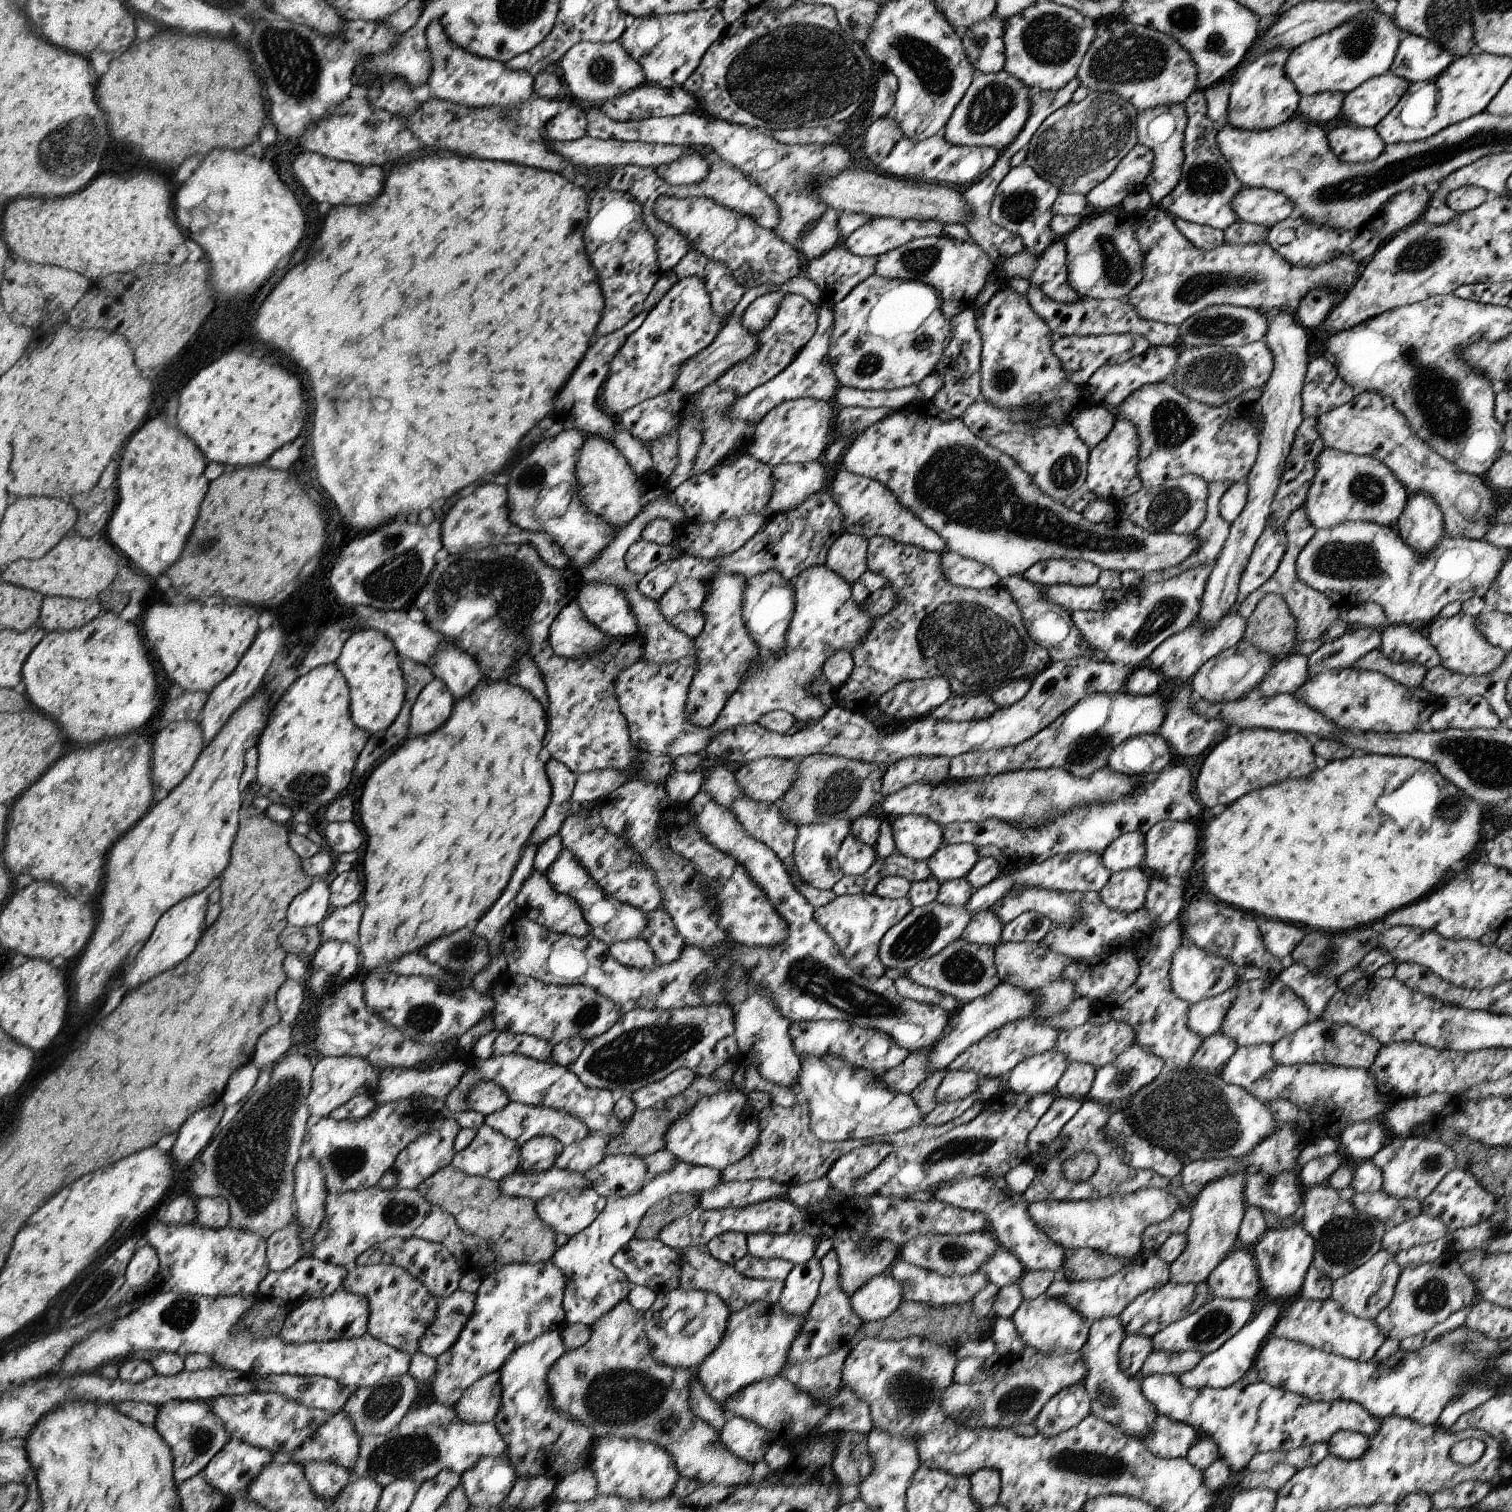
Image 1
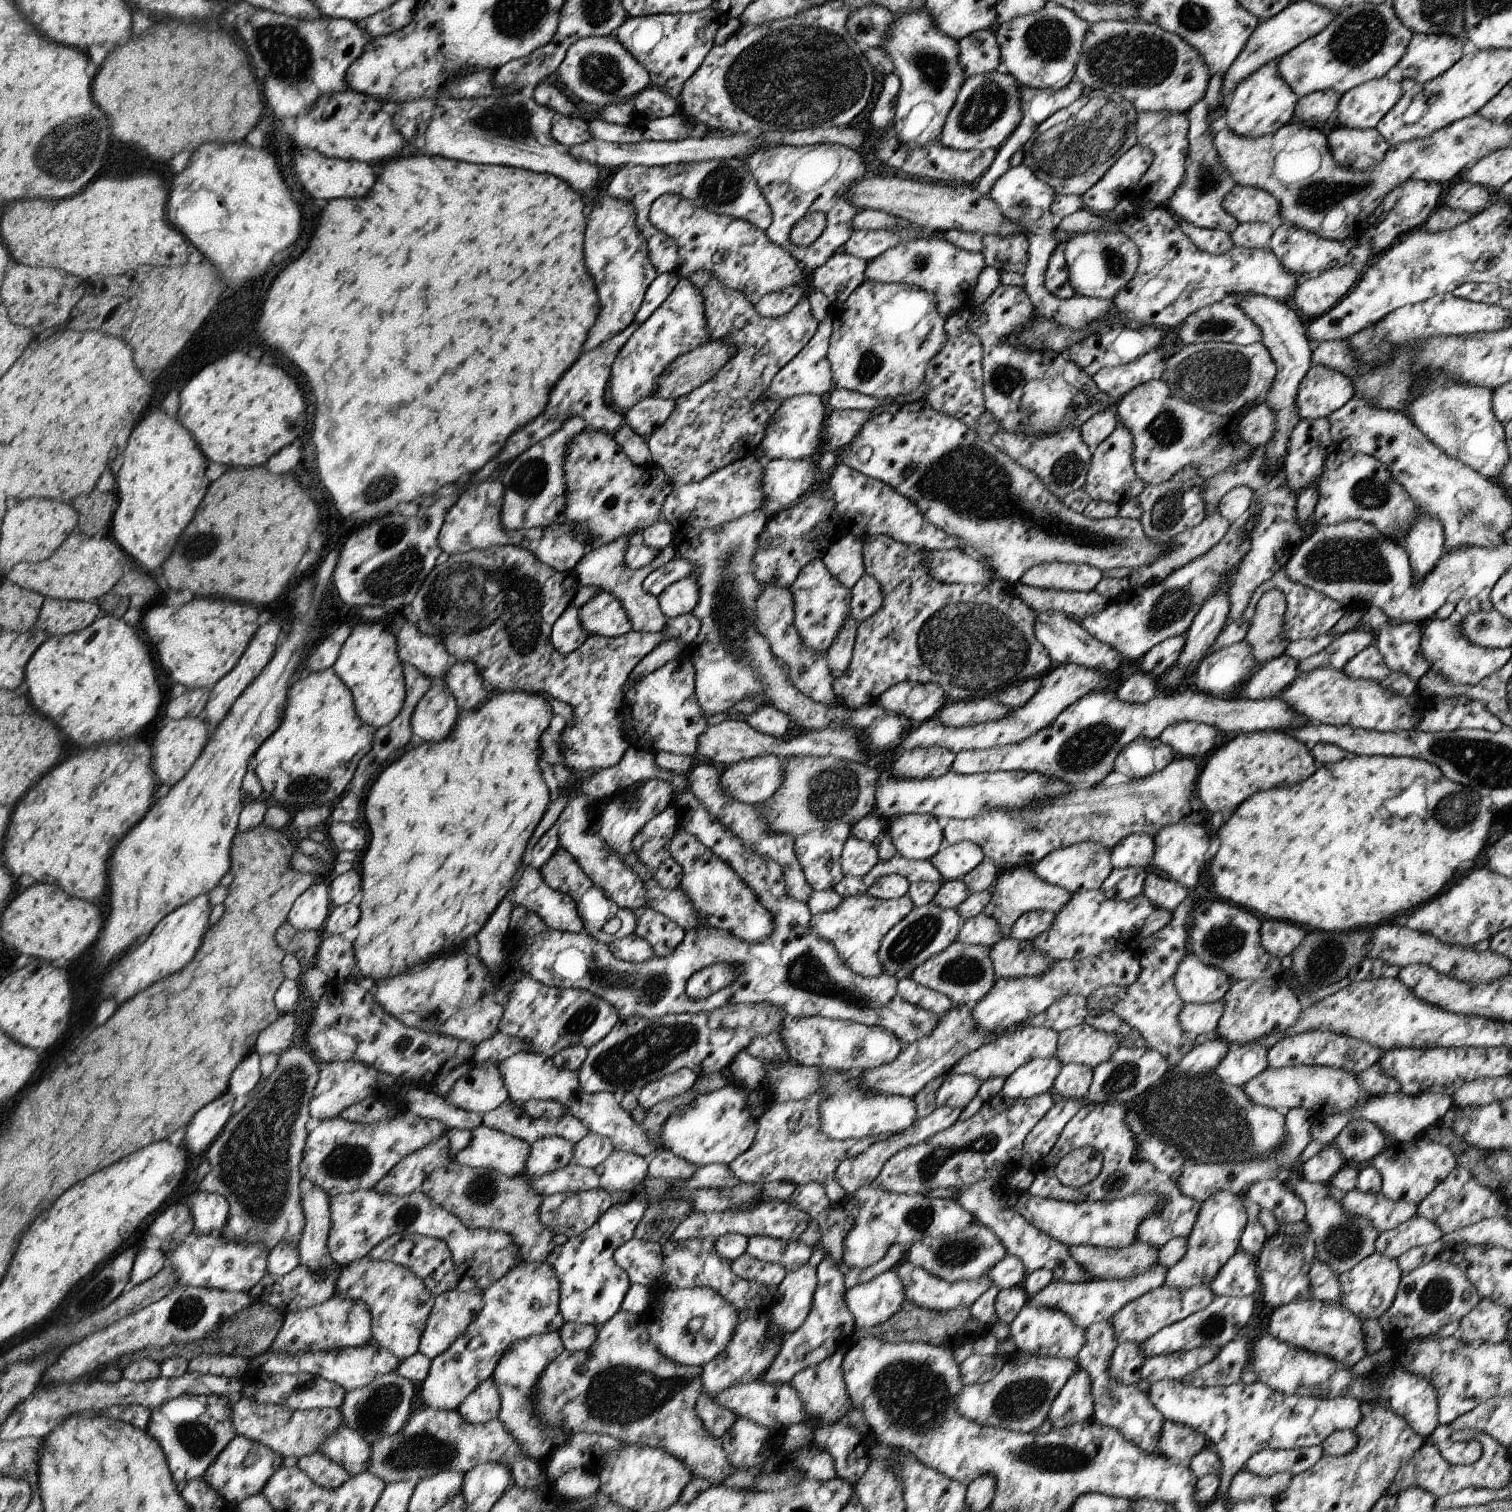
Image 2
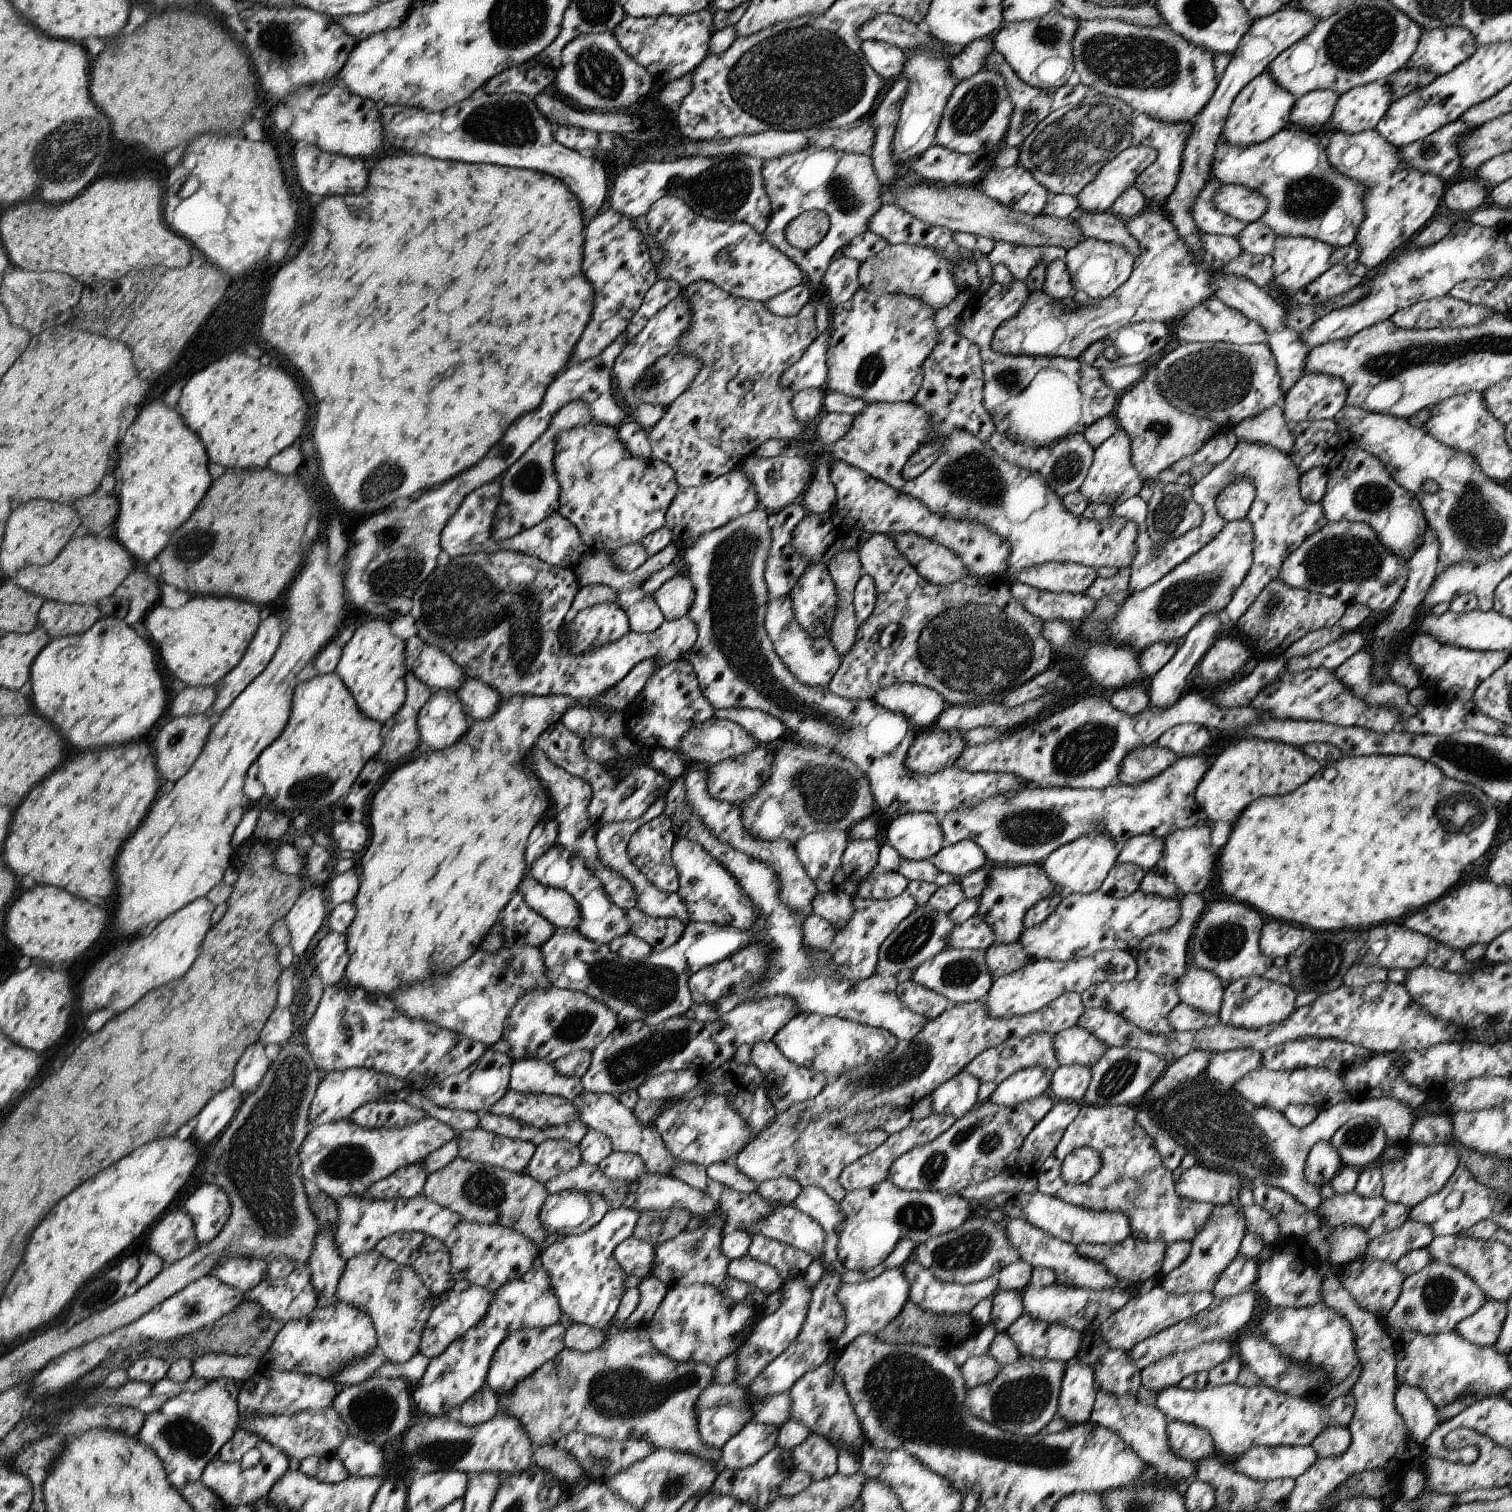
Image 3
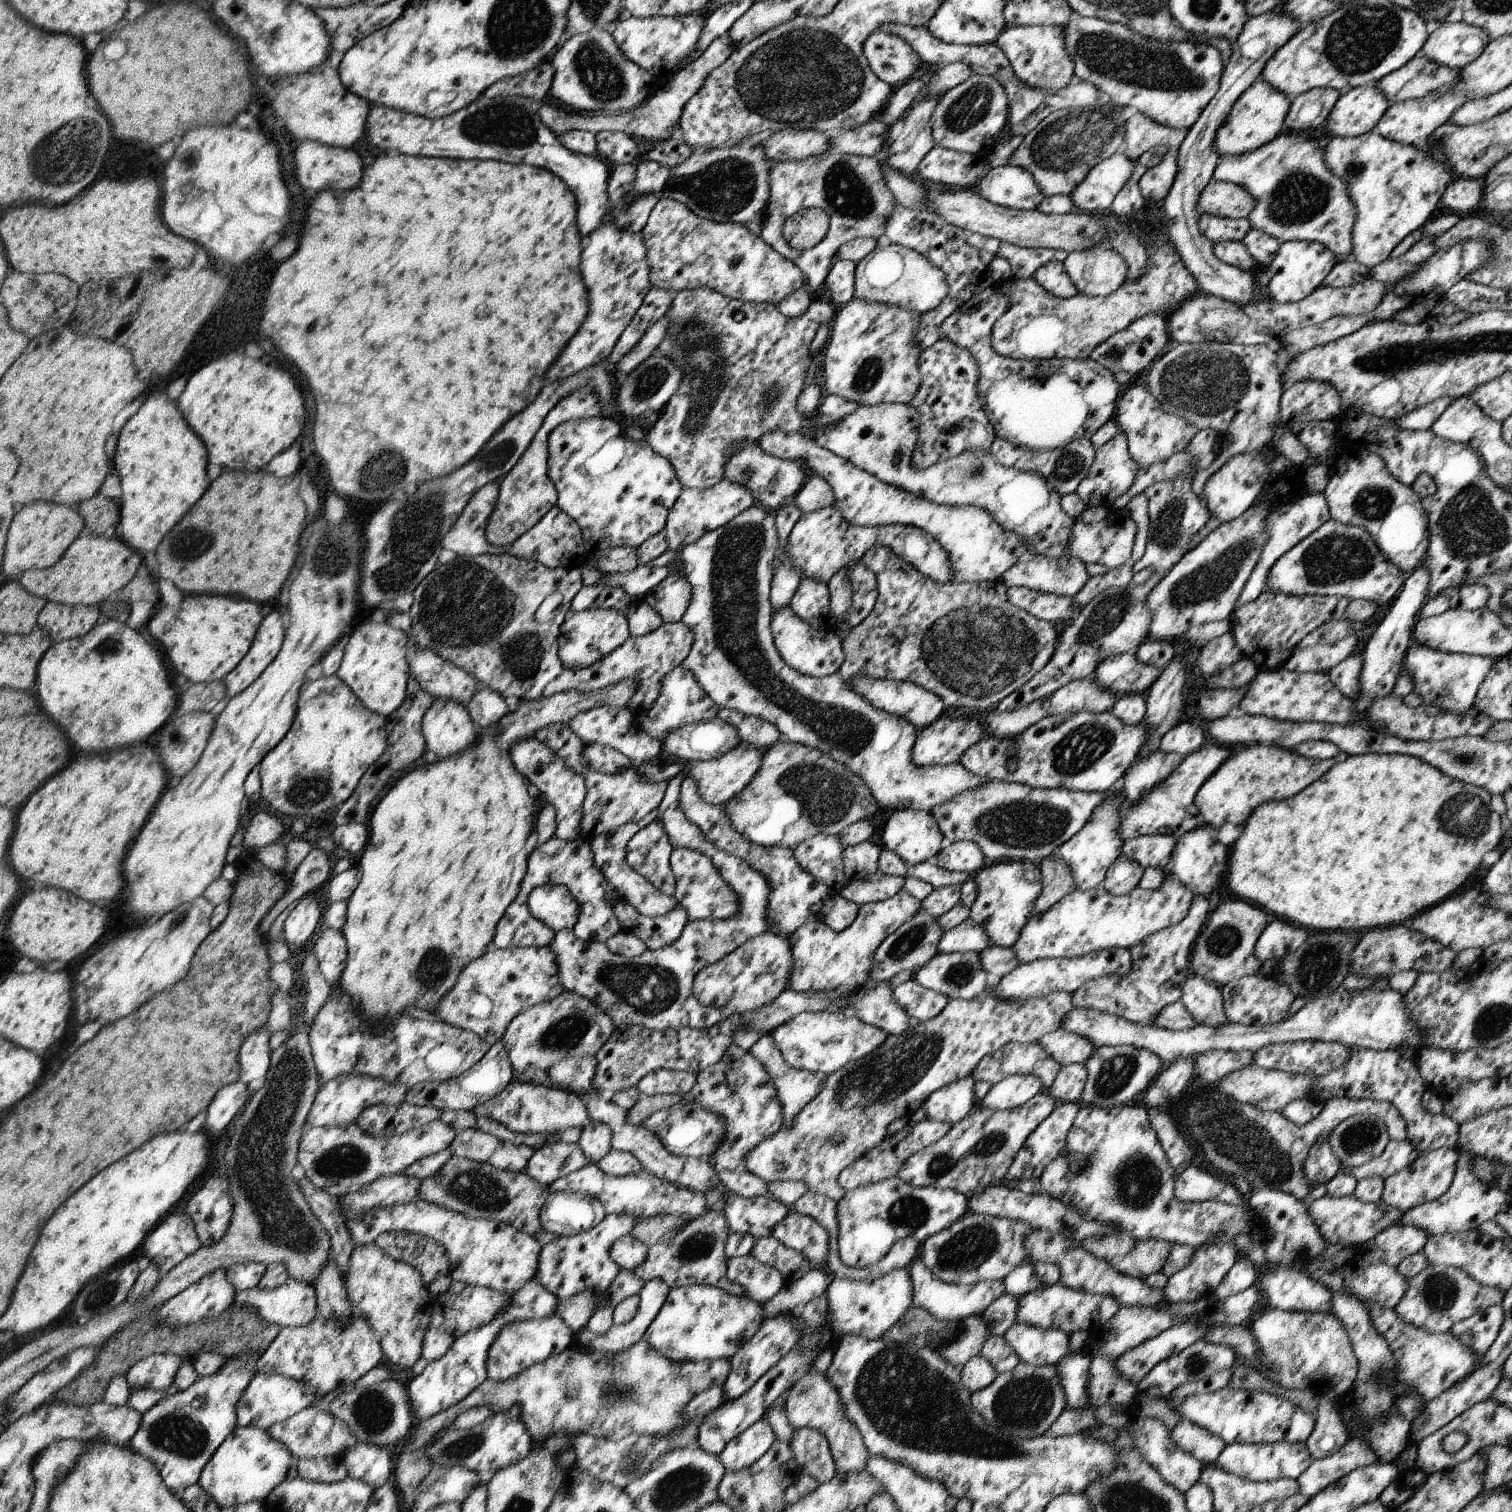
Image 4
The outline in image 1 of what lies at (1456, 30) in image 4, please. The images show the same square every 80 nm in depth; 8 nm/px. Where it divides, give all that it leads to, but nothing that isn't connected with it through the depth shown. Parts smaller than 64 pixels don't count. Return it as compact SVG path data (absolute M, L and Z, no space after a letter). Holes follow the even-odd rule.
M1406 34L1399 44L1390 72L1404 77L1410 83L1436 78L1456 60L1455 56L1429 38Z

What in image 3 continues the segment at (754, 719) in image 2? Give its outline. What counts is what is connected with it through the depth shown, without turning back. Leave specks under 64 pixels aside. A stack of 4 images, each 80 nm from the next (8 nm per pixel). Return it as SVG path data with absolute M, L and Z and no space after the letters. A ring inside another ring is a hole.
M731 708L716 709L714 717L728 719L742 726L748 734L757 739L762 746L772 747L783 740L784 723L764 711Z

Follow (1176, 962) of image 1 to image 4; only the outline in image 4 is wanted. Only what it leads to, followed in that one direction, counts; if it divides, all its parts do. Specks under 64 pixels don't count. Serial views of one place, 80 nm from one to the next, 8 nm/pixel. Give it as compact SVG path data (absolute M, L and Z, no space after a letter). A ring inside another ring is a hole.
M1189 976L1182 987L1181 1001L1194 1022L1208 1027L1227 1025L1221 989L1203 978Z

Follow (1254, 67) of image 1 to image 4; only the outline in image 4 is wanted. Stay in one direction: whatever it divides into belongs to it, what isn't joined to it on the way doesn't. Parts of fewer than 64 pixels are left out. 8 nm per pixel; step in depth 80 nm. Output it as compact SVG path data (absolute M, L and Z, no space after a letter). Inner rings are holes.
M1256 79L1256 82L1236 100L1226 122L1222 123L1222 126L1218 129L1214 139L1215 152L1218 153L1219 157L1243 155L1268 144L1284 132L1284 119L1290 108L1290 103L1291 97L1276 90L1262 79Z

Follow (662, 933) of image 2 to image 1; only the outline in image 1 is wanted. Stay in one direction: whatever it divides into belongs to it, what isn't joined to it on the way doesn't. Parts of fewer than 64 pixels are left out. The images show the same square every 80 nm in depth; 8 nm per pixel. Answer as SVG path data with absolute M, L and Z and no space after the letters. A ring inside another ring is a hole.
M663 908L651 910L646 916L648 926L641 937L648 942L658 961L664 964L676 961L686 944L672 916Z

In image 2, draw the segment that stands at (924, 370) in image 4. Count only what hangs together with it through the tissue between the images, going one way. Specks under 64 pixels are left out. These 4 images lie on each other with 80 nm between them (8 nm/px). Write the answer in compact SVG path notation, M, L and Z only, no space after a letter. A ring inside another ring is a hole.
M968 309L962 315L948 317L945 320L948 342L925 370L925 384L928 388L923 398L937 411L964 421L966 426L976 432L979 418L987 412L983 397L983 368L981 365L983 346L980 339L967 329L968 314L974 315L974 312Z

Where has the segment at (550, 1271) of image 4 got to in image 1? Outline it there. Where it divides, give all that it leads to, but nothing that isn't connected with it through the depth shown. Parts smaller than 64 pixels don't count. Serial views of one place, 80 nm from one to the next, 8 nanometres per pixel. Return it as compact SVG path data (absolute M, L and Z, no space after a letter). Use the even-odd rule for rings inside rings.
M680 1161L671 1171L663 1172L648 1182L635 1194L618 1197L607 1204L597 1220L588 1228L571 1236L568 1242L557 1248L550 1260L568 1278L563 1308L566 1324L593 1325L608 1314L619 1302L626 1300L632 1285L625 1271L613 1265L613 1257L636 1236L646 1211L663 1198L676 1193L699 1194L713 1189L722 1182L722 1171L712 1167L691 1165Z

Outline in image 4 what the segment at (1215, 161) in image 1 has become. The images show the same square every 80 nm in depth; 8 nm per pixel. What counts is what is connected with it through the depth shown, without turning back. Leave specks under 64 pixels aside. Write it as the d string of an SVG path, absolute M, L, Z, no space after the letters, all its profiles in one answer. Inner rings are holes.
M1202 214L1199 229L1211 243L1241 241L1251 229L1248 219L1231 219Z

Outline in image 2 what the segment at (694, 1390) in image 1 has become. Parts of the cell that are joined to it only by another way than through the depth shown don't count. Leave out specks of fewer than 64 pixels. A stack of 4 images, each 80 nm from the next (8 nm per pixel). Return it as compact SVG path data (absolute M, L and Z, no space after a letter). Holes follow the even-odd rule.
M706 1392L697 1400L696 1407L706 1432L720 1440L733 1427L737 1418L740 1418L735 1412L719 1407Z

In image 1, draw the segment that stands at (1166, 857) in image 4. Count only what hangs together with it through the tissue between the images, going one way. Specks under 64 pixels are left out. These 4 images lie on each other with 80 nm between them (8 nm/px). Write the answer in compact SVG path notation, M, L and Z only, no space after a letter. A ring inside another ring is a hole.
M1134 831L1116 838L1105 848L1102 856L1104 864L1113 873L1142 866L1145 854L1145 834Z

